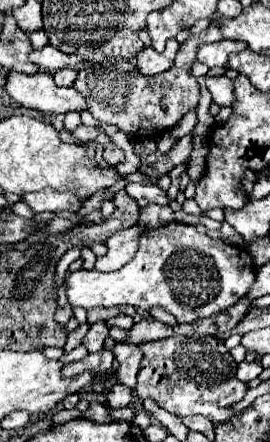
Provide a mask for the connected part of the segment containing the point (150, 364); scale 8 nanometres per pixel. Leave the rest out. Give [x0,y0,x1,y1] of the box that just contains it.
[135,336,247,424]

